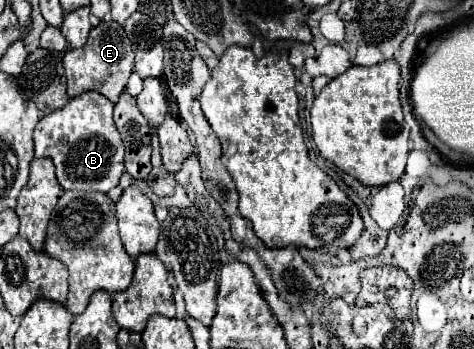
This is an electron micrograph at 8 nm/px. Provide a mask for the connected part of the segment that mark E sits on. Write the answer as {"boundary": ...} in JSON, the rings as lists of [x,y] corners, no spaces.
{"boundary":[[[101,21],[97,27],[91,29],[89,39],[83,47],[65,51],[63,67],[65,67],[69,97],[81,95],[83,91],[99,91],[109,101],[117,103],[117,97],[125,89],[127,79],[133,71],[133,51],[131,51],[129,37],[125,35],[123,27],[119,23]]]}

